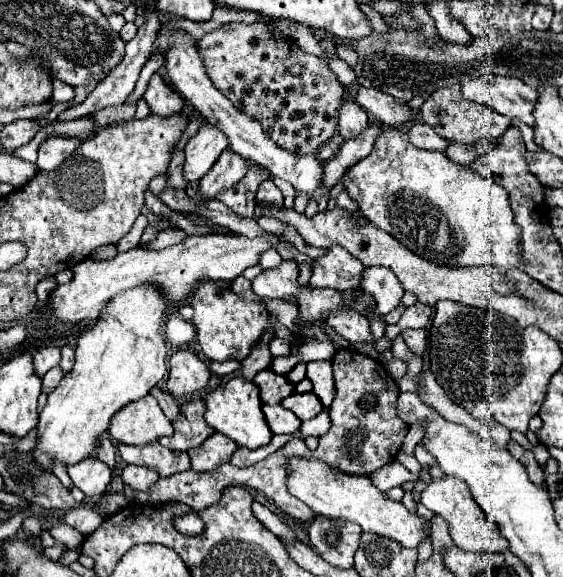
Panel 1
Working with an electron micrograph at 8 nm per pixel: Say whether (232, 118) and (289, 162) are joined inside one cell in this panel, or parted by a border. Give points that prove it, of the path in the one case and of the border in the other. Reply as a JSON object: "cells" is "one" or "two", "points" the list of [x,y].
{"cells":"one","points":[[259,141]]}

